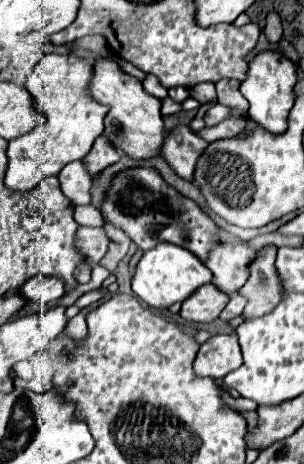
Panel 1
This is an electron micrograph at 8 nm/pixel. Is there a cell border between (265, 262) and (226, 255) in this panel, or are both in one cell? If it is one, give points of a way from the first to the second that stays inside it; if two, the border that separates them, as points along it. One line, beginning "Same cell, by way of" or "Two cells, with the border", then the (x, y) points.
Two cells, with the border (238, 293), (249, 279), (250, 267), (258, 256), (258, 251)

